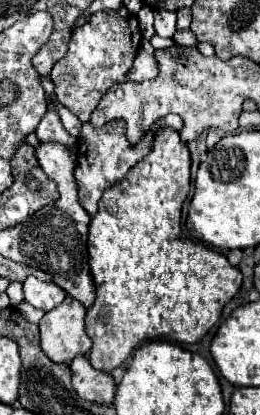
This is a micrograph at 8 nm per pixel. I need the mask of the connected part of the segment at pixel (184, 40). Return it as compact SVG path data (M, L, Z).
M178 29L172 39L176 41L176 45L184 45L184 47L194 47L194 43L196 43L194 33L190 33L188 29L186 29L186 31L180 31L180 29Z

